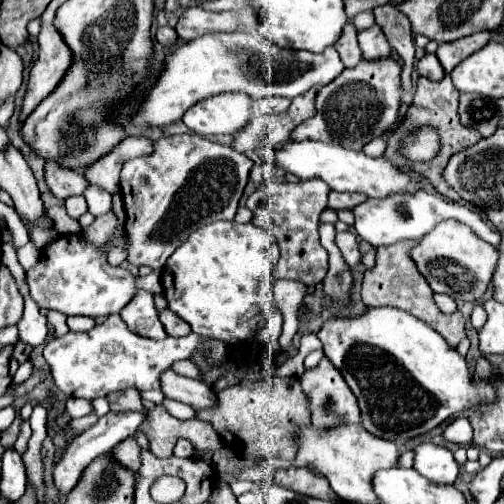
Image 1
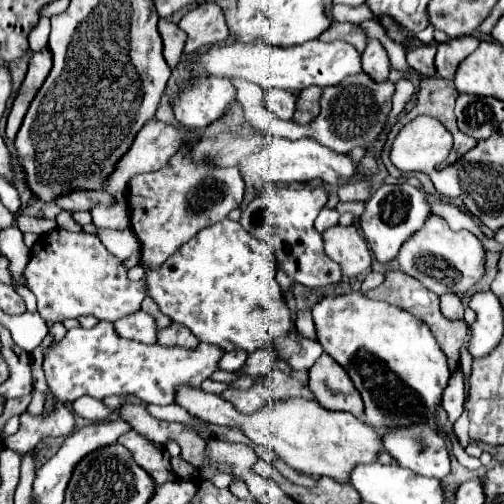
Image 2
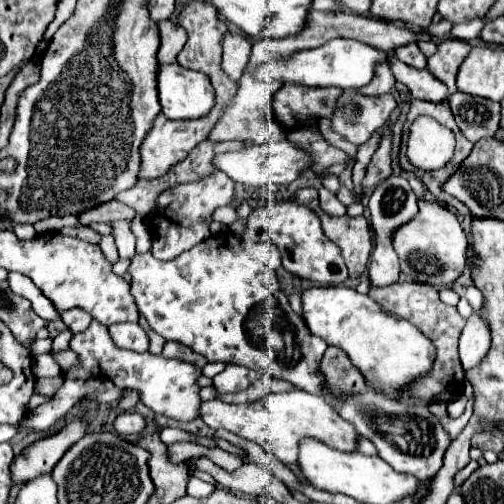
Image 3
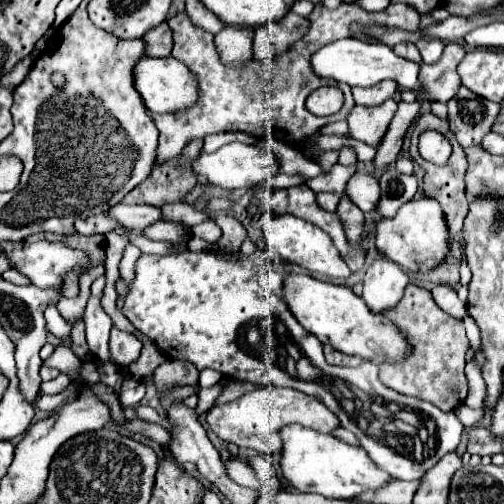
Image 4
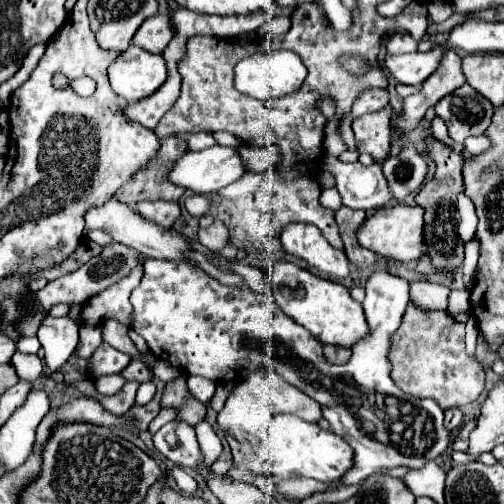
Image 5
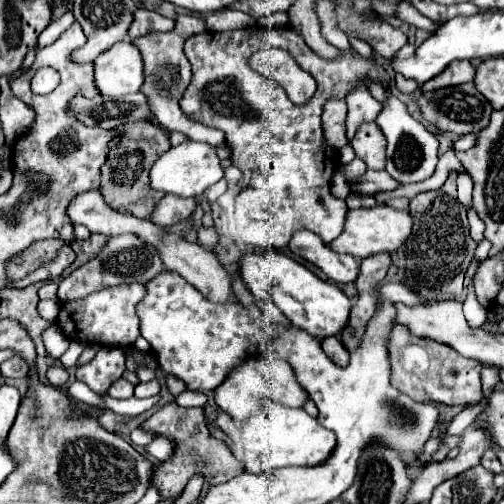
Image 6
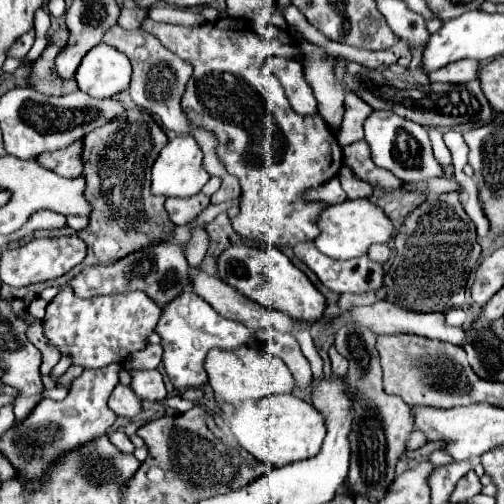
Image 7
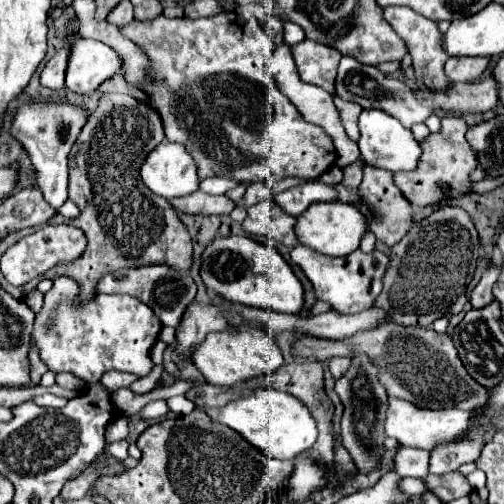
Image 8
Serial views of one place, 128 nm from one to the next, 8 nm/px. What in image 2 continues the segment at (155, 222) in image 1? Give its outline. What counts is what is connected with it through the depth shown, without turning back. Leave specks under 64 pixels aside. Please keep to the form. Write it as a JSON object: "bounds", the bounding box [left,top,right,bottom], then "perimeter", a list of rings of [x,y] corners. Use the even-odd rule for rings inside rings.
{"bounds":[128,144,244,268],"perimeter":[[[182,144],[164,168],[150,174],[136,174],[128,182],[128,206],[134,206],[130,222],[140,240],[140,262],[148,268],[160,268],[200,228],[224,220],[242,202],[244,182],[236,166],[218,168],[206,160],[196,162],[190,152],[192,144]]]}

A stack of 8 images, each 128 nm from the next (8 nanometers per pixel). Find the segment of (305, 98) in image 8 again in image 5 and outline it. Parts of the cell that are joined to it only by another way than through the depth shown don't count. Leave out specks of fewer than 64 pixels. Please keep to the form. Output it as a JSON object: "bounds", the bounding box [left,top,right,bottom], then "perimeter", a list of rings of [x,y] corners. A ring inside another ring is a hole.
{"bounds":[234,49,308,100],"perimeter":[[[284,49],[269,50],[263,54],[256,53],[250,58],[244,58],[242,62],[236,64],[234,72],[236,72],[236,76],[234,76],[236,90],[261,100],[278,98],[278,96],[286,96],[286,94],[296,92],[308,74],[300,57],[294,52]]]}

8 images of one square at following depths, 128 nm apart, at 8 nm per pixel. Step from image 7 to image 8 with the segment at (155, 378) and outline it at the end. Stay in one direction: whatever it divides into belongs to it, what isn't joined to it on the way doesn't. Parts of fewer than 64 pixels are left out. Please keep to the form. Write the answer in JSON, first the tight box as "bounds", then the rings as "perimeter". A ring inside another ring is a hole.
{"bounds":[34,276,162,384],"perimeter":[[[60,276],[54,280],[52,290],[44,296],[44,308],[36,314],[34,340],[48,368],[58,374],[72,372],[88,384],[98,382],[108,370],[130,372],[138,378],[148,376],[154,368],[150,348],[162,328],[162,322],[152,308],[128,294],[98,294],[80,306],[74,306],[76,298],[78,282]]]}

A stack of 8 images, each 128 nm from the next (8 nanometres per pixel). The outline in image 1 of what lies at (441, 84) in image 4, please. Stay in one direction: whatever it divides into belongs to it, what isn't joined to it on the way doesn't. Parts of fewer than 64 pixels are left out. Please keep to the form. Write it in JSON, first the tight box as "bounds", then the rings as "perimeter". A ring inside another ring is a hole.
{"bounds":[436,32,492,74],"perimeter":[[[476,32],[476,36],[466,36],[464,40],[456,40],[452,44],[440,44],[436,56],[444,66],[444,70],[450,74],[464,58],[484,48],[490,42],[490,38],[492,38],[490,32]]]}

